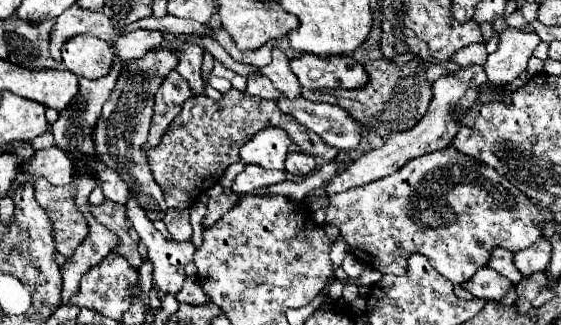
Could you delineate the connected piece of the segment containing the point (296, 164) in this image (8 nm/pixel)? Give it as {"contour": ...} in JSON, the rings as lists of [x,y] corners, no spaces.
{"contour":[[[289,153],[285,165],[287,165],[287,171],[297,177],[307,177],[309,173],[313,173],[317,169],[315,157],[311,157],[307,153]]]}

